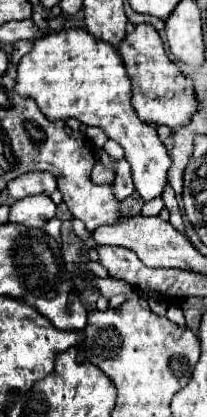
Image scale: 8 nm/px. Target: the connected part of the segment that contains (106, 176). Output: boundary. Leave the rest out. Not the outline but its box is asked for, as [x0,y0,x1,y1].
[91,164,115,184]

